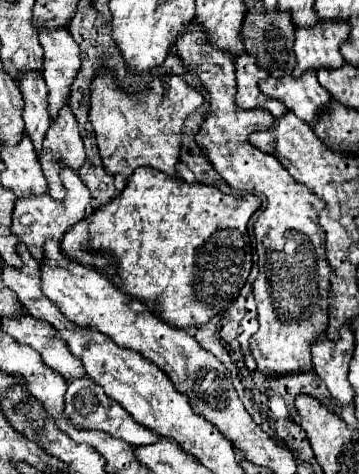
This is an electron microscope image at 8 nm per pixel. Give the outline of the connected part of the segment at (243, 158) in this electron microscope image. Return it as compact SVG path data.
M192 21L188 31L178 37L176 53L184 61L186 71L194 75L210 95L210 111L196 135L198 145L208 151L214 169L232 189L256 189L266 195L266 209L254 225L258 241L258 277L252 291L256 297L260 329L250 339L250 353L256 359L260 373L266 377L310 371L310 349L328 327L332 269L326 259L324 233L318 225L318 213L324 209L324 201L308 187L296 183L276 155L264 153L250 143L250 135L254 131L268 131L274 117L264 109L242 111L236 107L234 59L230 59L226 51L210 47L196 21Z

